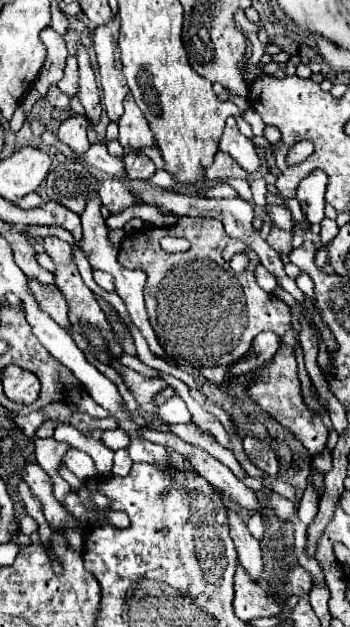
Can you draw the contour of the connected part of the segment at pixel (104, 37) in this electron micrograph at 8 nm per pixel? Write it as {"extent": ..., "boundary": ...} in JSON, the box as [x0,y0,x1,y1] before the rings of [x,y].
{"extent":[94,16,128,122],"boundary":[[[114,16],[112,22],[98,26],[94,32],[94,50],[98,56],[98,70],[100,70],[100,84],[102,84],[102,104],[106,114],[112,122],[118,122],[124,108],[122,100],[128,94],[126,80],[122,76],[120,64],[120,50],[118,50],[118,26],[120,18]]]}

